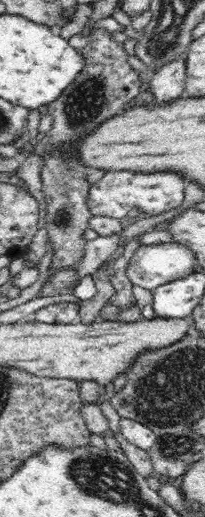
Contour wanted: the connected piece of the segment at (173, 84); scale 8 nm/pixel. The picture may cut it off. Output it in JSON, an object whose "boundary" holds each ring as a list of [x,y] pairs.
{"boundary":[[[183,57],[168,62],[165,66],[157,69],[151,75],[150,80],[150,90],[155,96],[155,102],[165,104],[165,102],[177,100],[183,92],[186,78],[186,59]]]}

